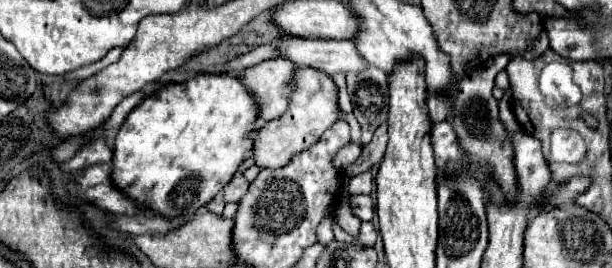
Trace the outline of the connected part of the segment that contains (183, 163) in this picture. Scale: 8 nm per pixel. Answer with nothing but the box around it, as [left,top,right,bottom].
[113,73,259,217]

